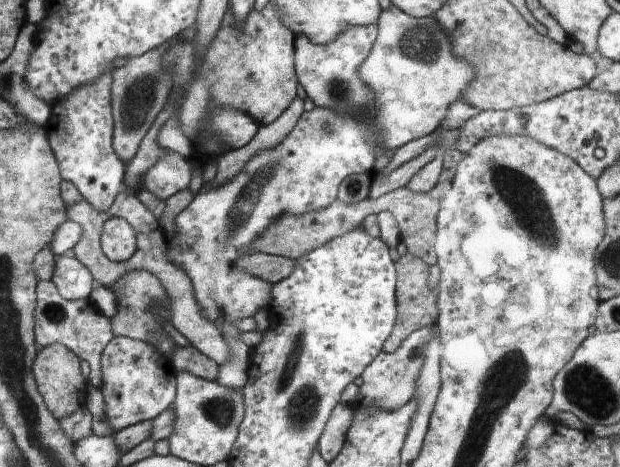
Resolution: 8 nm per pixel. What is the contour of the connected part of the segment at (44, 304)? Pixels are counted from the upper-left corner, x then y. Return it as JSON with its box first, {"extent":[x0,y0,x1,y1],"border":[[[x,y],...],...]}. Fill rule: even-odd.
{"extent":[34,280,113,388],"border":[[[51,280],[39,281],[37,285],[37,307],[34,309],[38,349],[51,344],[61,344],[78,354],[90,365],[89,384],[99,388],[102,384],[101,356],[109,340],[113,337],[110,321],[91,298],[82,300],[66,300]]]}

